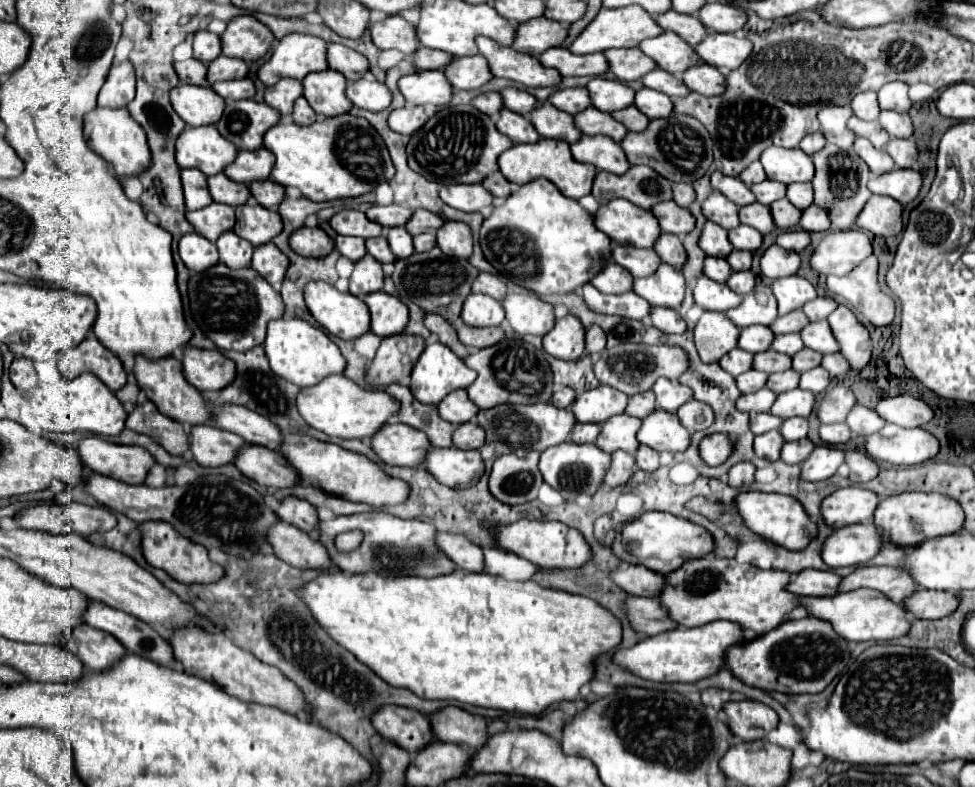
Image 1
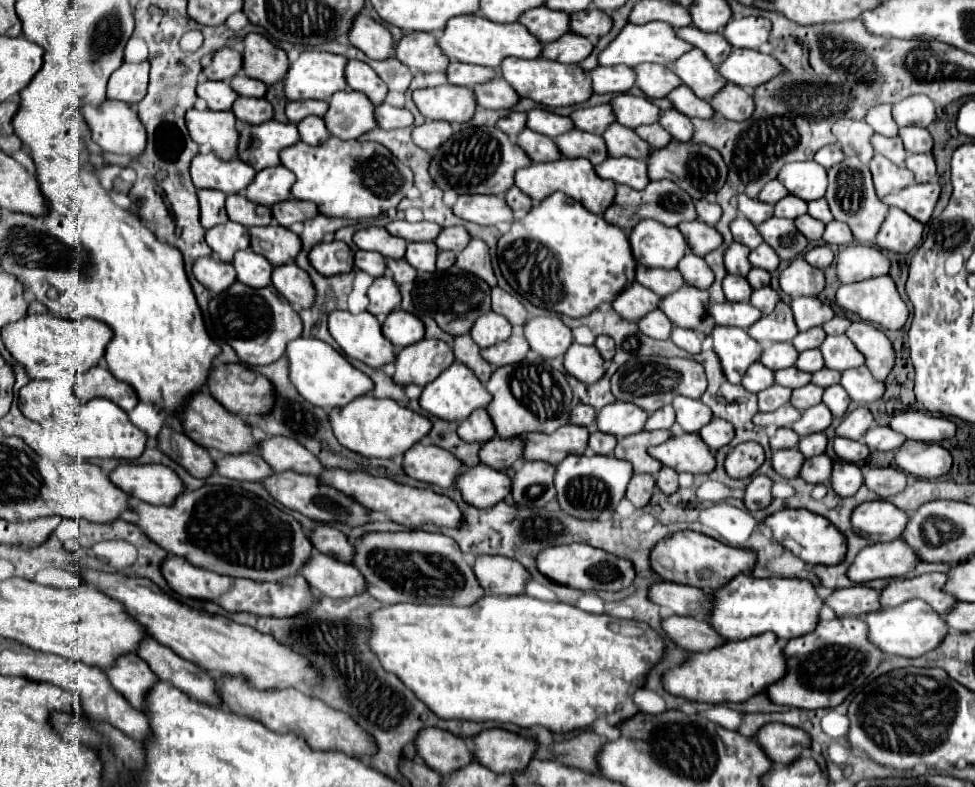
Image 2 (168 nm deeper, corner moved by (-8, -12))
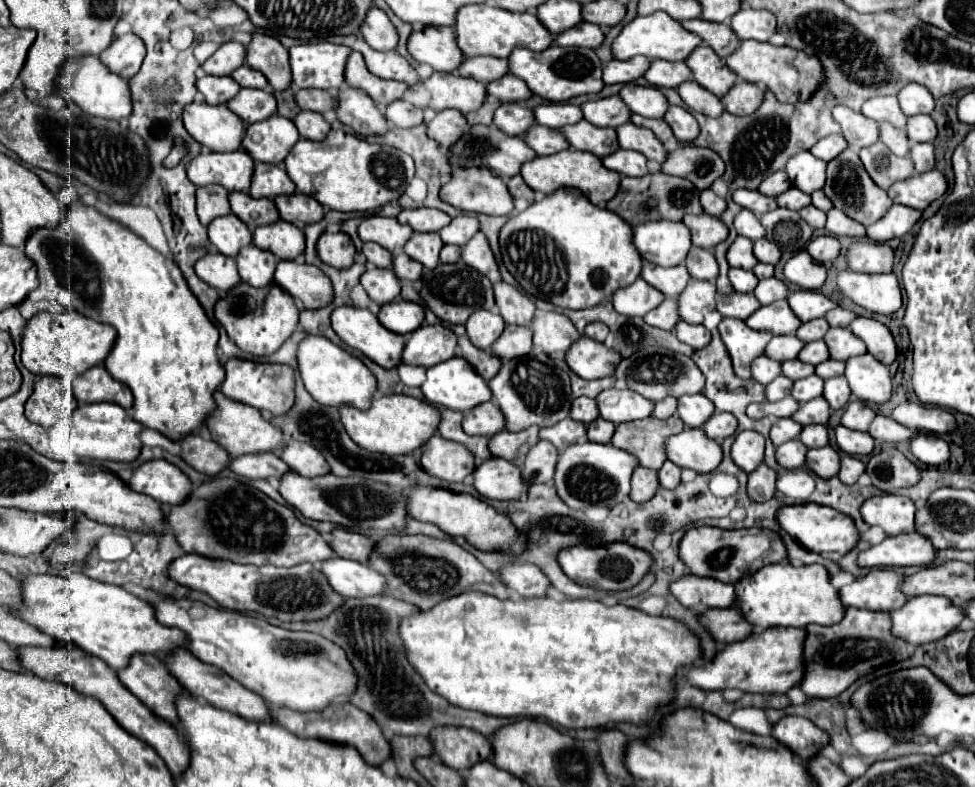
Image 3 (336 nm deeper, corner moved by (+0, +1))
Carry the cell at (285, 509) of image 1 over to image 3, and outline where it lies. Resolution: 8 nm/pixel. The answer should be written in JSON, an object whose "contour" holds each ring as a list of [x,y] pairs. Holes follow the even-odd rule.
{"contour":[[[337,527],[333,531],[331,547],[343,559],[351,559],[351,561],[357,561],[357,563],[367,563],[371,551],[373,551],[373,543],[375,541],[367,535]]]}

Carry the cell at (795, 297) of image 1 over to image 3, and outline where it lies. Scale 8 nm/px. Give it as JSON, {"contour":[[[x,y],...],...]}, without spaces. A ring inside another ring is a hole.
{"contour":[[[795,291],[789,295],[789,305],[791,305],[793,313],[803,323],[813,321],[817,317],[823,317],[827,311],[837,307],[837,303],[833,303],[831,299],[827,299],[819,291]]]}

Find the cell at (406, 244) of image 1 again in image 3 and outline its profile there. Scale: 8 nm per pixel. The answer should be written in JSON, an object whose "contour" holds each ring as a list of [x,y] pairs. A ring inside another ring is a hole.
{"contour":[[[413,233],[411,241],[405,245],[405,253],[419,261],[427,269],[435,269],[439,263],[439,251],[443,247],[443,241],[439,233]]]}

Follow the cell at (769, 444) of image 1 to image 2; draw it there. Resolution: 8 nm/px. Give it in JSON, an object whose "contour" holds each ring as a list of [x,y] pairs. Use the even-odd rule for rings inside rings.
{"contour":[[[783,448],[775,450],[771,456],[773,470],[783,478],[795,478],[799,474],[799,468],[803,464],[805,456],[797,448]]]}

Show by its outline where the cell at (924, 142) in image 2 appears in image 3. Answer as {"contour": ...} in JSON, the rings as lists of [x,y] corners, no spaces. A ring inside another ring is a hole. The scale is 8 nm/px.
{"contour":[[[931,115],[909,117],[905,131],[913,143],[925,143],[925,141],[933,141],[937,137],[937,125],[931,119]]]}

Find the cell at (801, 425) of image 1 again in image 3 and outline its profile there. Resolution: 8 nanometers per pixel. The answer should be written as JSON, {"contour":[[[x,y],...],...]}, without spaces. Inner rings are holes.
{"contour":[[[807,425],[807,427],[803,427],[799,439],[801,439],[809,449],[825,447],[825,445],[829,445],[829,431],[827,431],[827,427],[823,427],[823,425]]]}

